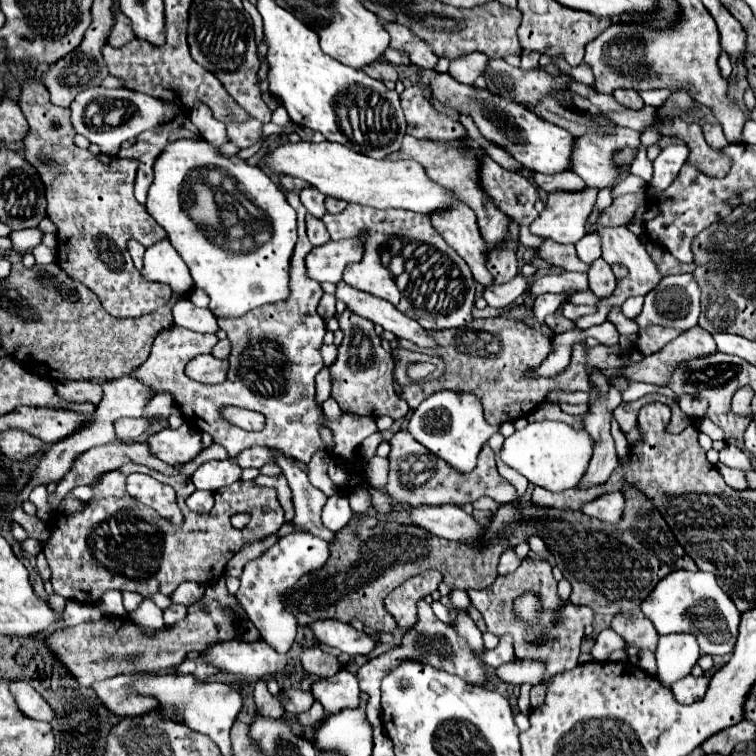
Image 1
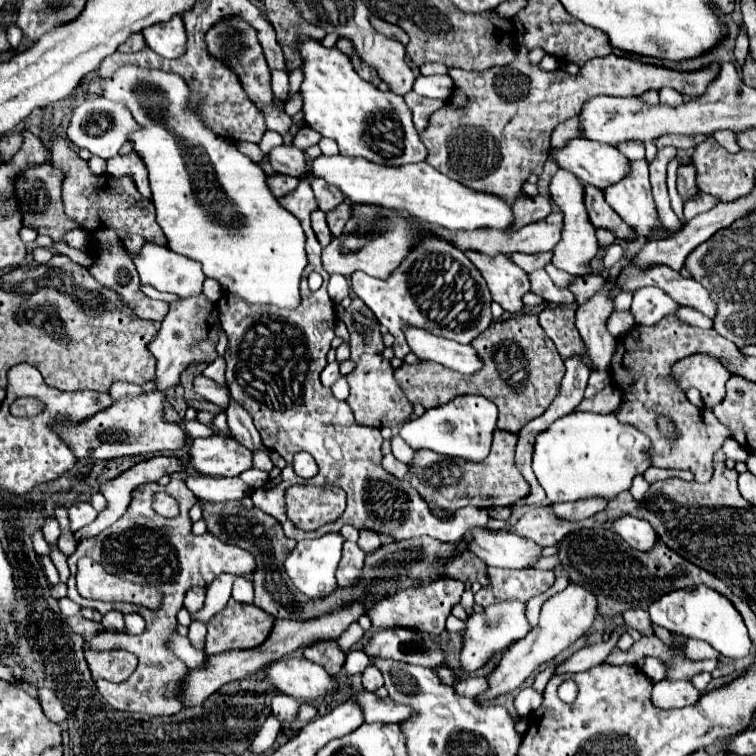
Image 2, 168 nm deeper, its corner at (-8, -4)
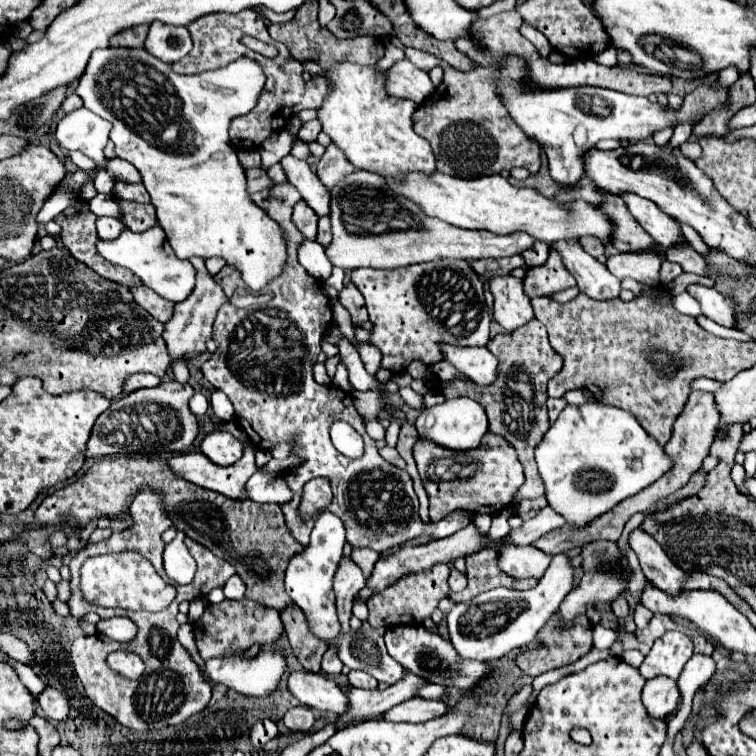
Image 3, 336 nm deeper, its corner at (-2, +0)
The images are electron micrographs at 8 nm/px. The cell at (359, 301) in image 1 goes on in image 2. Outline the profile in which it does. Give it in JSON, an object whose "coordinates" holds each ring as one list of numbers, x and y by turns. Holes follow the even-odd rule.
{"coordinates":[[403,326,403,330,411,352,421,360,443,364,461,374,473,374,481,368,481,360,471,346,463,346,447,338,439,338,415,326]]}

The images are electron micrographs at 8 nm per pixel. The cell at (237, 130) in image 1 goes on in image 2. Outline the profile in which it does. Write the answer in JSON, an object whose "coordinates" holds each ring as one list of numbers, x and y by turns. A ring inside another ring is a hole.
{"coordinates":[[275,146,269,152,269,162,275,172,279,174,289,174,289,176,303,176,309,172,307,162,305,162,305,152,297,150,295,146]]}

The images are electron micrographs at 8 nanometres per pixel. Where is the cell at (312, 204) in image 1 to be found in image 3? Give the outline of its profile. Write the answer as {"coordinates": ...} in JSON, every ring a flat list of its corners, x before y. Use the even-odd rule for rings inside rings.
{"coordinates":[[331,142,327,146,327,152,323,154,323,158,319,160,317,176,321,178,321,182,327,188,333,188,337,182,341,182,345,178,345,174,351,174,353,170,355,170,353,164,349,164,345,154,341,154,341,150,337,150,337,146,333,146,333,142]]}

